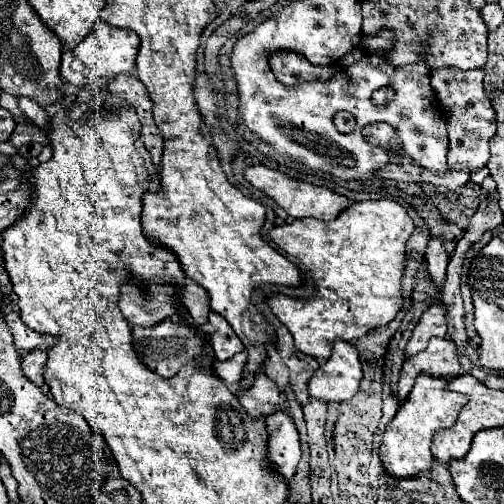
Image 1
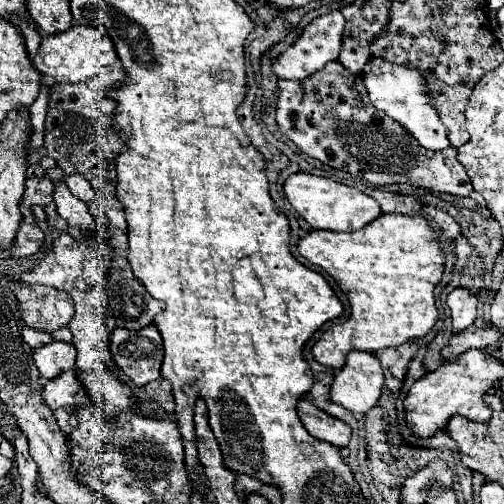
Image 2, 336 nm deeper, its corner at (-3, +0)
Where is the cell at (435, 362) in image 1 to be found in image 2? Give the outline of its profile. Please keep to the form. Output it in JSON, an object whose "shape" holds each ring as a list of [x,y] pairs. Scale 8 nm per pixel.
{"shape":[[[467,329],[461,333],[455,333],[449,341],[449,345],[441,351],[441,355],[445,359],[455,359],[459,357],[463,351],[467,349],[487,349],[491,347],[497,339],[501,337],[501,333],[497,329]]]}

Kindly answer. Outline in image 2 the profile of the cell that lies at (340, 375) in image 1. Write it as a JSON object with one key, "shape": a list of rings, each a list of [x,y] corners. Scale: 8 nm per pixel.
{"shape":[[[351,351],[345,367],[337,373],[331,387],[331,401],[351,413],[367,413],[381,397],[383,371],[373,353]]]}

